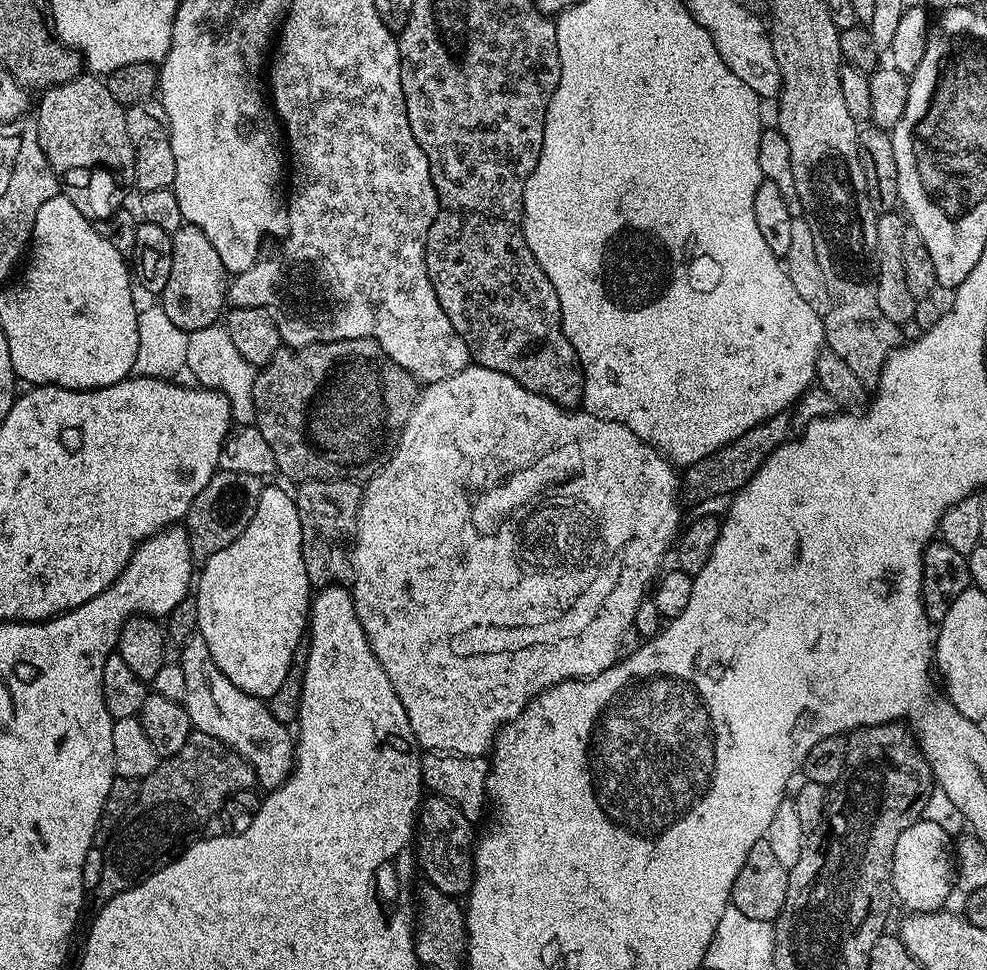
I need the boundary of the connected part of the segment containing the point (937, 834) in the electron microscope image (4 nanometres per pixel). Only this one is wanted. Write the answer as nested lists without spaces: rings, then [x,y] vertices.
[[[921,818],[916,820],[910,826],[910,830],[902,830],[902,838],[898,838],[898,846],[894,846],[894,862],[892,863],[892,890],[897,901],[900,900],[902,903],[908,907],[907,911],[909,913],[915,914],[918,912],[939,912],[945,907],[944,899],[948,895],[954,892],[954,852],[950,847],[950,842],[948,846],[948,832],[939,824],[936,820],[928,820],[929,818]]]

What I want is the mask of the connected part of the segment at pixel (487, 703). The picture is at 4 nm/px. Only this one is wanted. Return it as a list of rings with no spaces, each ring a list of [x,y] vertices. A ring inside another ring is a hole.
[[[469,366],[450,378],[427,385],[417,395],[416,405],[402,430],[396,449],[388,457],[384,467],[363,485],[360,508],[356,511],[354,543],[350,548],[354,569],[354,575],[350,581],[350,591],[354,610],[358,614],[358,622],[362,622],[362,630],[370,642],[370,650],[374,650],[382,670],[386,670],[386,678],[390,678],[390,686],[394,686],[394,694],[398,694],[398,702],[402,702],[402,710],[406,710],[406,718],[410,718],[410,726],[416,735],[416,743],[420,745],[421,749],[450,756],[484,756],[491,749],[497,732],[509,720],[514,719],[527,704],[536,699],[545,688],[551,688],[553,684],[561,684],[564,680],[587,680],[590,676],[602,674],[611,664],[616,663],[620,656],[622,634],[625,630],[633,628],[638,606],[643,602],[649,589],[653,587],[654,581],[661,571],[660,563],[663,562],[667,552],[669,555],[670,549],[681,531],[680,504],[676,501],[676,492],[678,496],[677,469],[655,448],[651,448],[646,441],[640,440],[638,434],[630,431],[625,424],[599,420],[596,416],[591,416],[589,412],[583,410],[571,412],[567,408],[559,408],[545,396],[539,396],[526,390],[521,384],[514,382],[514,378],[510,378],[498,370]]]

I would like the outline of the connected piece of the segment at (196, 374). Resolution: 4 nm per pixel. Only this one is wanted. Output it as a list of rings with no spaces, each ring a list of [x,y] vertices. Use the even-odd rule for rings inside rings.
[[[217,322],[206,326],[202,330],[188,333],[188,349],[186,350],[185,369],[192,371],[193,381],[203,387],[222,393],[230,402],[233,421],[237,425],[255,425],[256,411],[254,410],[254,382],[257,369],[253,368],[242,354],[238,354],[233,340],[230,339],[227,327]]]

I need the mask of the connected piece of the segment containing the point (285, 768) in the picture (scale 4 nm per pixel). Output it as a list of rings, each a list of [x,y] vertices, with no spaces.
[[[199,634],[192,635],[179,645],[178,652],[182,678],[186,678],[186,694],[182,703],[192,720],[193,729],[220,741],[225,749],[248,761],[256,774],[256,784],[261,789],[283,786],[294,763],[294,736],[288,733],[289,725],[276,720],[261,697],[238,690],[238,686],[234,686],[234,682],[218,670],[214,654],[210,654],[210,646],[206,646],[206,638]]]

